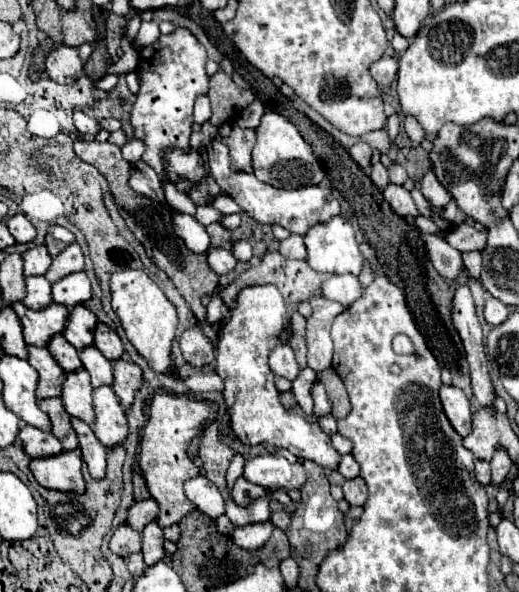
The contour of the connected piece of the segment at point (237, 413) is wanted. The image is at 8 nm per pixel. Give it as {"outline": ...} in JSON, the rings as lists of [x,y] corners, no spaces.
{"outline":[[[272,284],[244,286],[238,292],[236,308],[230,308],[230,316],[220,326],[216,344],[216,374],[222,378],[222,396],[230,414],[230,428],[236,438],[246,446],[270,444],[286,448],[296,456],[314,460],[324,468],[336,468],[340,454],[332,448],[330,436],[326,436],[316,422],[308,422],[302,416],[290,416],[278,400],[274,386],[274,374],[268,368],[268,354],[278,346],[278,334],[284,328],[286,314],[284,302]]]}

